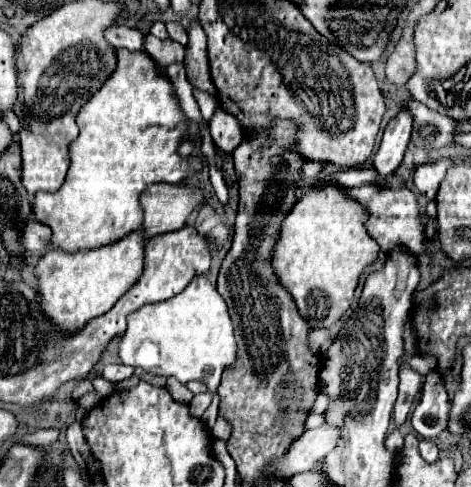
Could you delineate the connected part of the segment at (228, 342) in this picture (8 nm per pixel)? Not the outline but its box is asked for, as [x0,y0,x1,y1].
[119,275,237,393]

